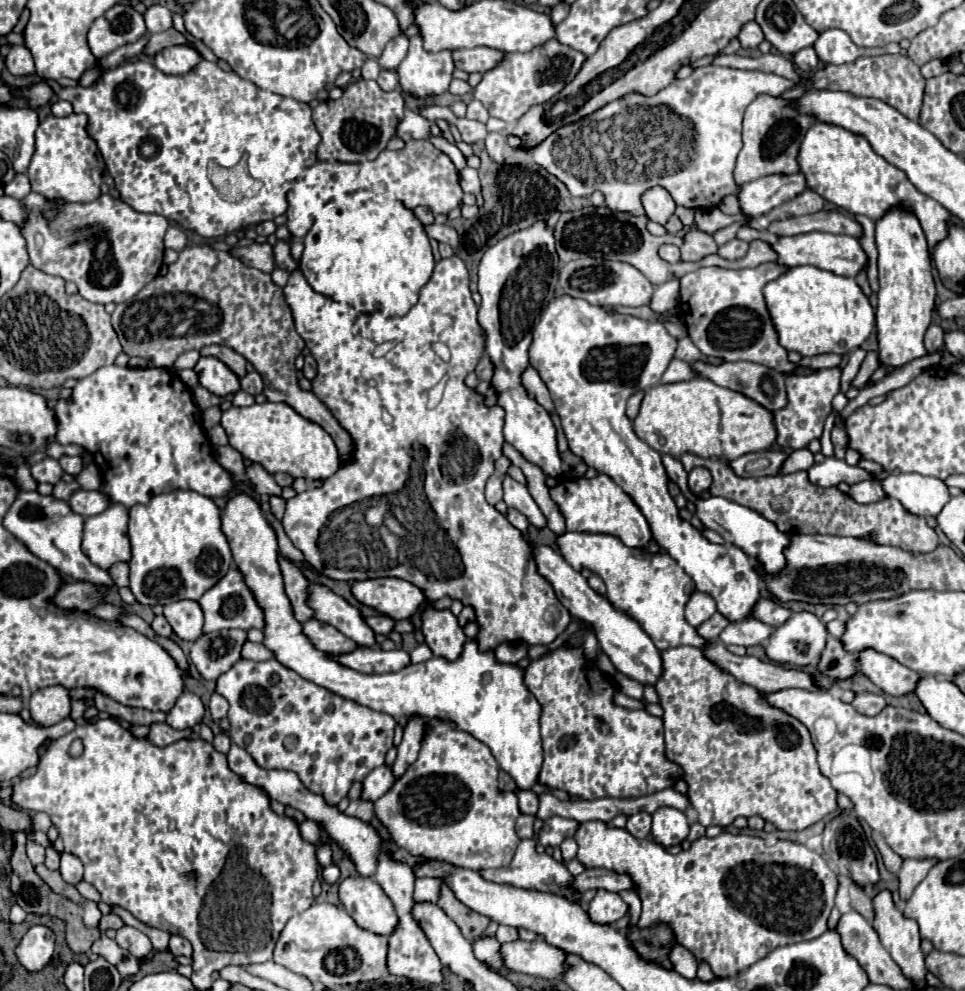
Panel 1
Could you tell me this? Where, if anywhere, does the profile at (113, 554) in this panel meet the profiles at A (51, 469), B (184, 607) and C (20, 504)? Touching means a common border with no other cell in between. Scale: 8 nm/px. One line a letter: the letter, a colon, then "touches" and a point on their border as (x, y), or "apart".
A: apart
B: apart
C: touches (86, 554)

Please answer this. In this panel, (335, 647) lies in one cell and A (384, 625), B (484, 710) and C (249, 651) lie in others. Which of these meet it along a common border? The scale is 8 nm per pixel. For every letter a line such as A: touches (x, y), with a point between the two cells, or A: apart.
A: apart
B: touches (313, 643)
C: apart

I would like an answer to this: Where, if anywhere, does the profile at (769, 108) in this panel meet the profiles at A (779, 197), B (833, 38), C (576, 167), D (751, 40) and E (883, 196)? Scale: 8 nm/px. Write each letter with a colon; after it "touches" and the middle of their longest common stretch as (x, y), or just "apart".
A: touches (767, 175)
B: apart
C: touches (741, 132)
D: apart
E: touches (799, 147)

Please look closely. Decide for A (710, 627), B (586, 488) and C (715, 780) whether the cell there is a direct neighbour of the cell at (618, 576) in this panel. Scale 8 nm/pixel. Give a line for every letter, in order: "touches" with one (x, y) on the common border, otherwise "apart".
A: touches (699, 634)
B: touches (608, 534)
C: touches (680, 646)

